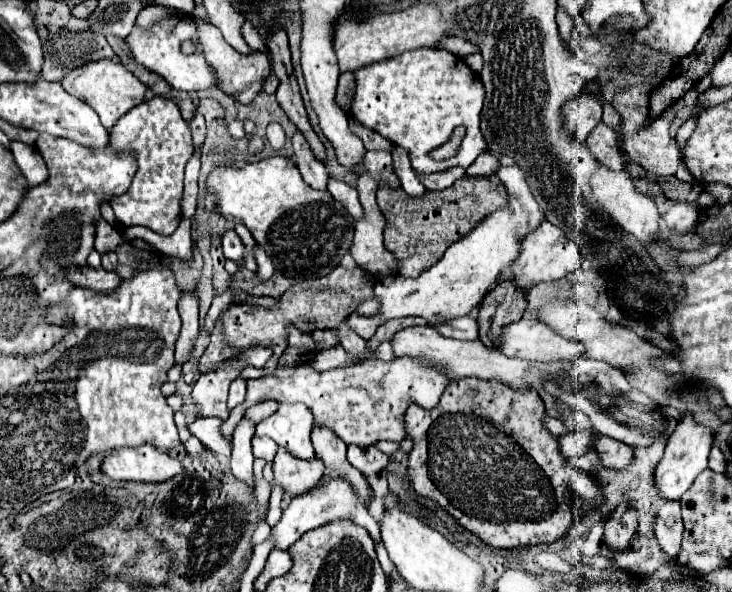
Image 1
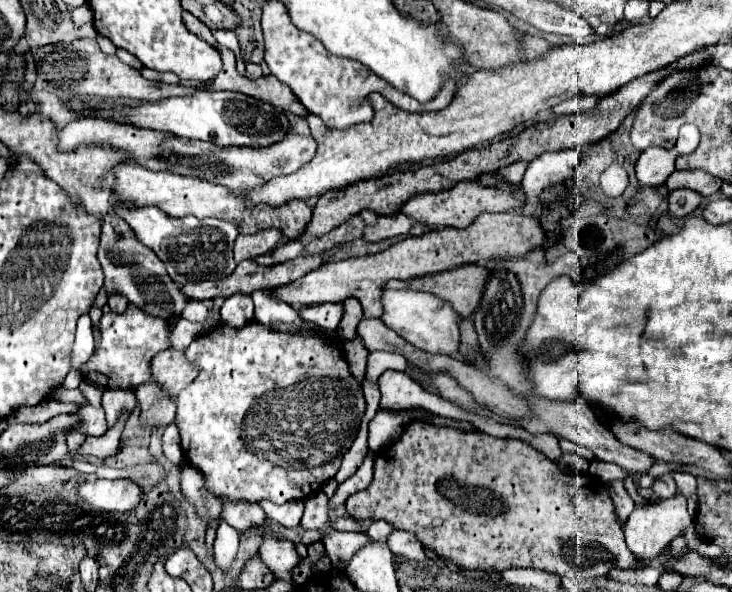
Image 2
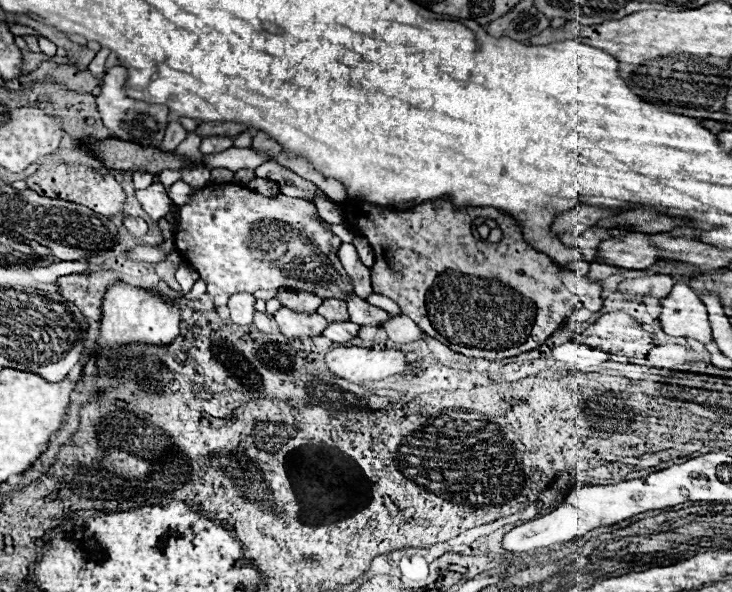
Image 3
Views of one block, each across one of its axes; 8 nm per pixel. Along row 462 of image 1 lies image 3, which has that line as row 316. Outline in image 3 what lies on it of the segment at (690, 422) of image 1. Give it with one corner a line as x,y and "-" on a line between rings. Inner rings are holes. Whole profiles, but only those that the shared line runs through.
682,282
672,286
672,292
660,302
660,324
670,336
694,338
704,344
712,342
712,328
708,322
706,306
700,302
696,292

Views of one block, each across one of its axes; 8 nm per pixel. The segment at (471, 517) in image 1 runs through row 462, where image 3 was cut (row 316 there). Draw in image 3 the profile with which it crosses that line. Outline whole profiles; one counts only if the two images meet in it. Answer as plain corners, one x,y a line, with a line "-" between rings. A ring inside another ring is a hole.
344,200
344,224
356,234
368,238
376,262
372,272
372,290
386,298
392,298
402,314
410,316
422,332
440,340
450,350
468,358
504,360
522,352
540,348
564,322
582,308
582,302
572,294
562,278
560,266
546,254
530,248
524,240
520,224
502,210
496,208
454,208
450,200
422,202
410,210
390,210
364,200
-
476,218
494,218
502,230
502,240
488,244
476,240
470,232
470,222

